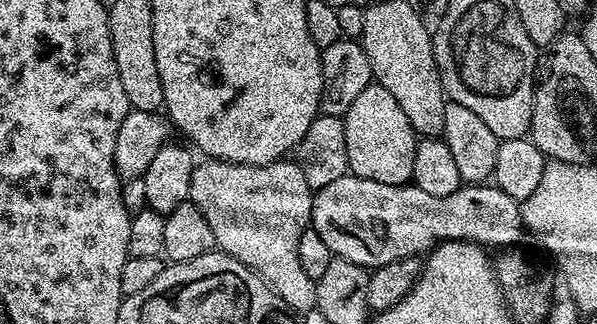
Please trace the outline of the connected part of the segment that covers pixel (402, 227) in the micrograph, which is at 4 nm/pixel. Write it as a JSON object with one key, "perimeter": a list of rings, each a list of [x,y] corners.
{"perimeter":[[[347,174],[336,178],[336,182],[328,182],[328,186],[317,189],[313,198],[310,224],[316,234],[324,238],[328,250],[337,259],[356,262],[356,266],[367,270],[388,266],[388,262],[396,262],[409,256],[421,257],[445,240],[469,240],[472,244],[481,244],[490,250],[506,250],[517,245],[514,243],[521,238],[522,232],[524,236],[519,201],[508,198],[504,190],[486,182],[464,186],[456,190],[456,194],[448,194],[448,198],[435,198],[433,194],[427,194],[410,182],[385,184]]]}

